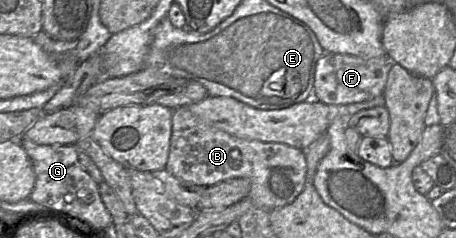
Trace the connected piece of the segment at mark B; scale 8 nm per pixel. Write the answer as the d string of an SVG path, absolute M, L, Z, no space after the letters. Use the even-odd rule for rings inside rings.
M181 106L173 109L170 151L165 170L186 182L206 187L233 178L247 178L250 191L245 199L249 199L254 208L273 210L290 204L302 192L306 182L307 162L301 149L282 143L238 138L207 124L195 116L188 106Z

